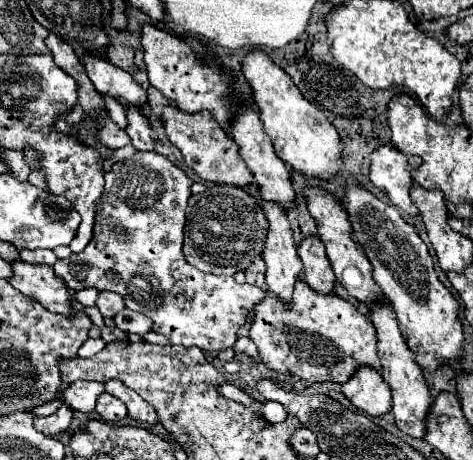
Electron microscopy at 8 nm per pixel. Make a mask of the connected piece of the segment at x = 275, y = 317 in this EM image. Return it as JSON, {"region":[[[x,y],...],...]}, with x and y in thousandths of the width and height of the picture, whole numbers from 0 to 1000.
{"region":[[[638,607],[626,611],[613,659],[596,659],[579,637],[562,633],[558,654],[537,672],[529,737],[541,746],[550,780],[567,802],[626,815],[651,833],[732,833],[761,793],[803,802],[795,715],[774,680],[706,637],[668,637]]]}

